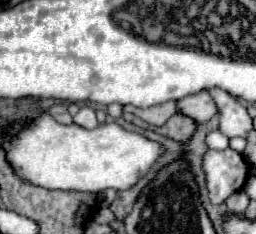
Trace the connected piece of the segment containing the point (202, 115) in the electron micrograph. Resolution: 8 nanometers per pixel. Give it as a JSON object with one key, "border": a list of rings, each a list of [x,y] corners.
{"border":[[[198,92],[198,94],[186,96],[186,98],[178,100],[176,106],[178,106],[178,112],[194,118],[198,124],[208,122],[214,114],[218,114],[216,102],[208,92]]]}

